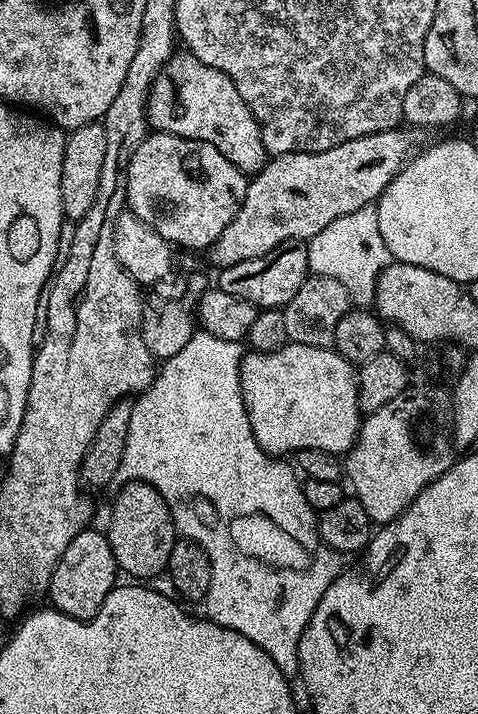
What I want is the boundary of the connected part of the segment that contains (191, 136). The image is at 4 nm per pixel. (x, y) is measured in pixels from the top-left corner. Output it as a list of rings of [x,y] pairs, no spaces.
[[[187,50],[173,51],[148,92],[146,119],[155,131],[169,132],[187,140],[201,140],[218,150],[245,176],[251,178],[264,169],[270,157],[254,114],[242,102],[242,94],[222,70],[198,62]]]

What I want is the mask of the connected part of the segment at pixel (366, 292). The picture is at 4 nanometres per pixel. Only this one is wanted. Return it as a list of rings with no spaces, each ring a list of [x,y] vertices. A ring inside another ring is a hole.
[[[375,207],[354,210],[354,214],[346,214],[326,230],[314,234],[306,244],[308,250],[308,270],[311,275],[335,278],[342,282],[349,301],[357,309],[368,310],[376,303],[376,283],[382,270],[390,263],[388,247],[382,238],[382,230],[378,230],[378,214]]]

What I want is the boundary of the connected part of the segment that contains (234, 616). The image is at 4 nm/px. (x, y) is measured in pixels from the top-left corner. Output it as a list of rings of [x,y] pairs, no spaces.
[[[203,330],[193,331],[190,342],[174,354],[174,358],[163,361],[159,365],[155,380],[144,392],[135,397],[130,414],[130,430],[126,434],[126,450],[122,450],[122,462],[116,471],[116,480],[121,485],[139,482],[149,484],[166,502],[166,506],[172,515],[172,521],[176,523],[177,533],[185,540],[193,540],[195,544],[200,544],[202,550],[210,558],[210,590],[202,601],[207,619],[213,620],[218,626],[234,630],[242,634],[258,645],[282,670],[285,676],[292,678],[300,671],[298,662],[298,642],[318,606],[322,602],[322,594],[333,582],[344,573],[346,567],[346,556],[343,552],[336,552],[333,548],[328,548],[320,540],[320,534],[316,530],[317,513],[306,502],[304,485],[297,469],[284,458],[271,456],[268,452],[258,446],[254,438],[254,430],[250,430],[250,418],[246,414],[246,406],[242,398],[242,386],[240,385],[240,362],[246,355],[246,348],[241,341],[227,340],[226,338],[214,338],[214,334]]]

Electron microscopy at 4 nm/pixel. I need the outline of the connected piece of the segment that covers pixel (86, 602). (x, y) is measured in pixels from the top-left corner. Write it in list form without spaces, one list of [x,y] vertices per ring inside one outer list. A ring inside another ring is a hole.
[[[92,526],[85,528],[76,535],[74,542],[70,542],[70,546],[66,546],[66,554],[62,554],[58,566],[54,566],[52,581],[48,583],[46,593],[47,599],[52,599],[49,600],[51,607],[76,620],[94,619],[102,602],[106,602],[106,594],[110,594],[118,584],[114,550],[110,550],[107,535],[94,529]]]

